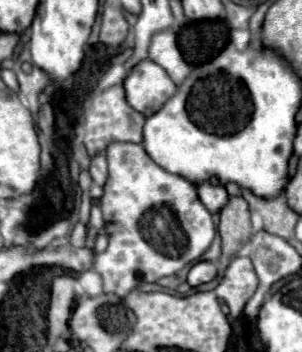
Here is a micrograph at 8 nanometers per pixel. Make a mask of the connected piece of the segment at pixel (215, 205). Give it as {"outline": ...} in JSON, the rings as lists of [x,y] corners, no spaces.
{"outline":[[[210,182],[198,184],[198,196],[200,196],[202,204],[204,204],[212,214],[220,212],[220,210],[226,206],[226,202],[230,200],[230,196],[228,196],[228,192],[226,192],[224,186],[212,186]]]}

